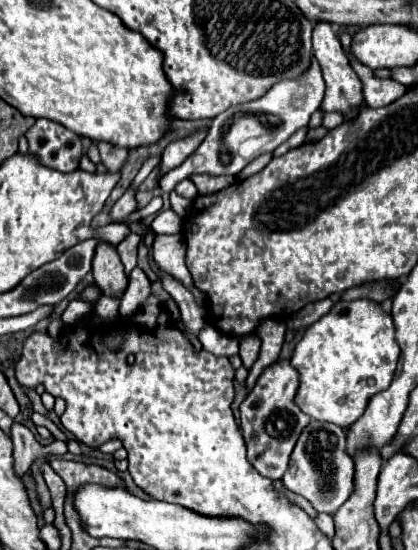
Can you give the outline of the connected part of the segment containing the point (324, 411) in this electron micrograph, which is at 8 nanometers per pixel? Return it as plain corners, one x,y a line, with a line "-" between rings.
370,299
338,301
322,319
306,329
304,337
298,341
292,353
292,365
300,371
300,389
296,401
300,409
312,419
350,427
364,413
370,397
390,385
398,357
400,347
394,339
394,319
388,311
382,309
382,303

